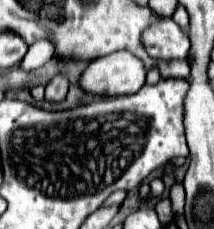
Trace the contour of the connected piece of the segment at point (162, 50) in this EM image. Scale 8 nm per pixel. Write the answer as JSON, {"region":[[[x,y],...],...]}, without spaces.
{"region":[[[171,17],[149,27],[143,33],[143,43],[149,57],[161,61],[173,61],[173,59],[185,61],[191,47],[187,33]]]}

